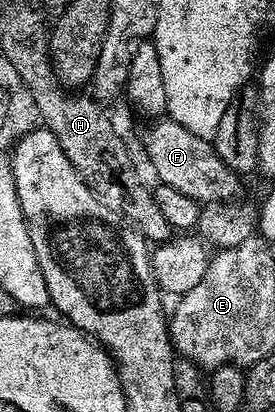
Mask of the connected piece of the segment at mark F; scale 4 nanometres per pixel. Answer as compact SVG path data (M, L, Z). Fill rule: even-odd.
M157 118L145 132L145 152L149 155L149 164L160 183L175 186L179 194L187 194L198 204L211 202L233 202L238 199L242 177L219 158L212 143L199 134L191 134L187 126L171 118Z

